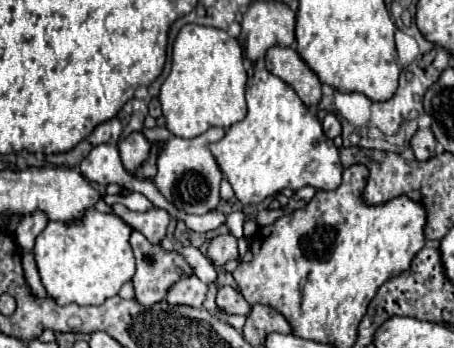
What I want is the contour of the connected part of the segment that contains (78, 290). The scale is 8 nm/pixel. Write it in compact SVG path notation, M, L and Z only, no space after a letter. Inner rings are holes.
M90 211L82 217L80 223L76 225L64 225L60 221L52 221L46 225L46 229L36 237L34 245L34 261L38 265L38 273L42 279L42 285L46 287L48 295L58 303L58 305L68 305L68 303L78 303L78 305L102 305L108 297L118 295L120 287L132 279L136 265L134 265L134 255L130 247L130 227L116 215L100 213L100 211Z

